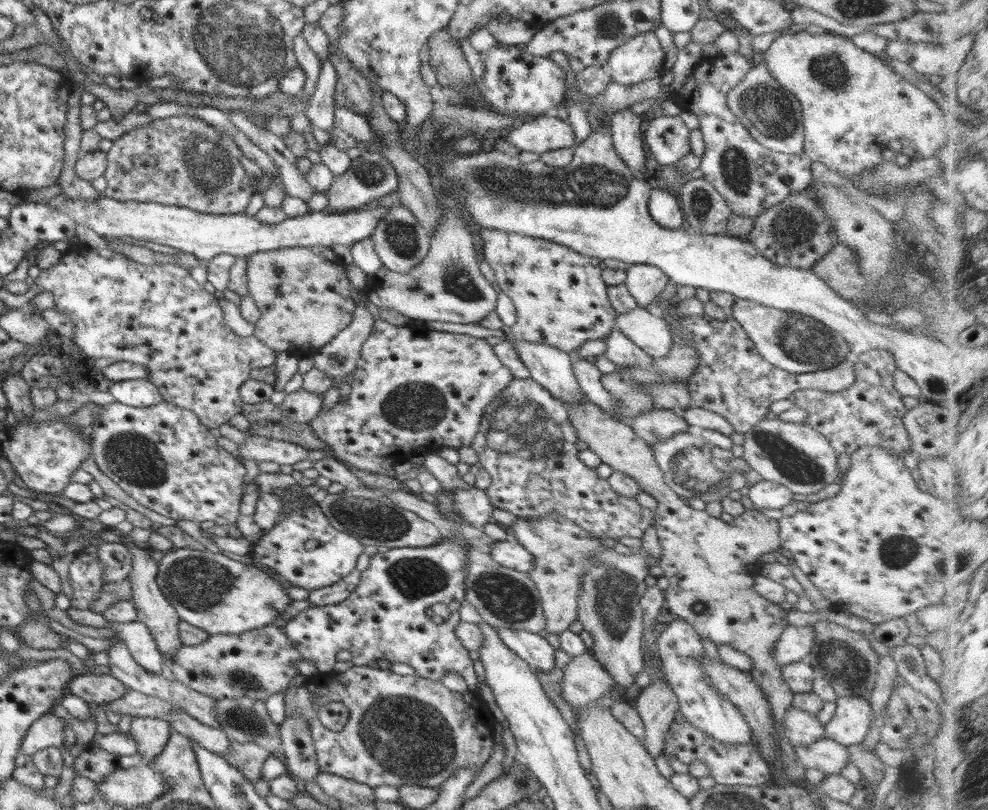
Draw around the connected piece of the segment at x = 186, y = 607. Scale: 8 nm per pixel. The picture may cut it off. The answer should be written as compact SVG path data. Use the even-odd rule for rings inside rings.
M173 548L158 563L156 583L164 598L175 608L181 620L209 634L240 634L271 623L282 622L287 606L292 602L280 583L254 565L230 559L222 553Z

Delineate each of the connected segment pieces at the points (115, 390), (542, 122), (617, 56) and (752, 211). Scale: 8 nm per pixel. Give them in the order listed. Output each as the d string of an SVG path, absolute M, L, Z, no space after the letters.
M148 378L112 382L109 395L122 404L135 407L152 406L163 400L160 389Z
M547 114L514 126L506 139L512 146L537 155L549 150L572 148L575 134L568 121Z
M651 31L628 39L610 53L606 66L609 77L622 86L634 86L665 74L664 52Z
M723 52L697 64L681 90L690 100L688 110L698 117L705 142L706 150L699 166L703 179L720 193L732 213L755 220L767 208L786 200L789 194L810 186L813 160L804 152L795 155L762 146L726 106L726 95L751 67L752 62L742 54Z

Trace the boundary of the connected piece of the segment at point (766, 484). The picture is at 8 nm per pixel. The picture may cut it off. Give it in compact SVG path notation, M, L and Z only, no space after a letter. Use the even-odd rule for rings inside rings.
M762 480L749 487L749 494L744 501L754 510L781 510L784 506L794 502L794 493L776 482Z

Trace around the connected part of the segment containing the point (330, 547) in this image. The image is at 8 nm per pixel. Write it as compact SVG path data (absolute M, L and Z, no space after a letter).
M316 502L306 504L300 510L294 510L288 516L280 516L278 524L264 533L264 536L252 546L250 556L256 562L272 568L278 576L284 578L294 587L300 587L307 591L314 591L324 586L338 583L356 569L358 556L364 553L363 544L350 533L334 529L322 514L322 510Z

